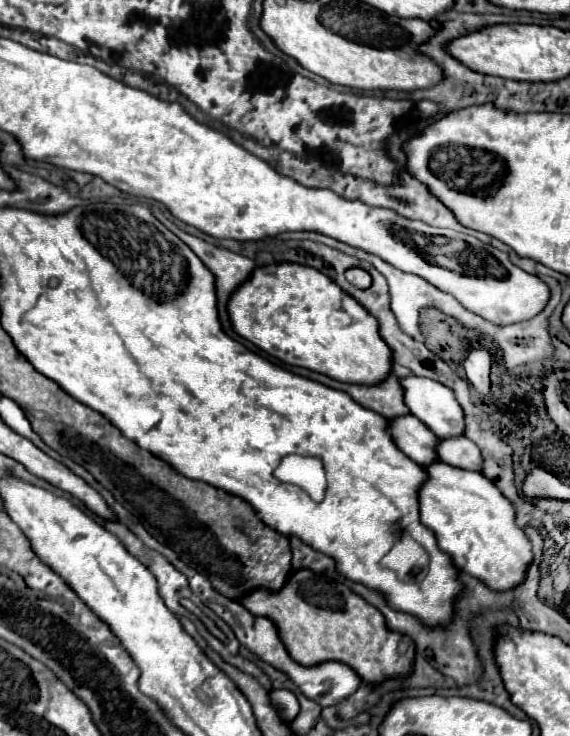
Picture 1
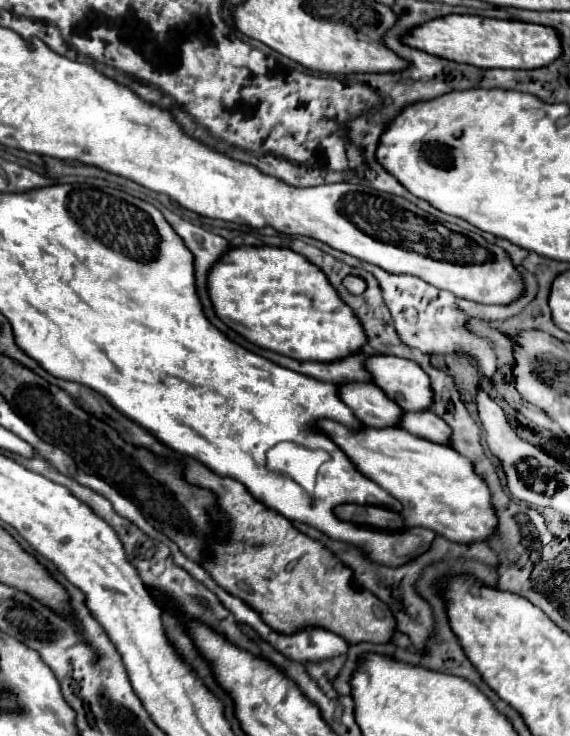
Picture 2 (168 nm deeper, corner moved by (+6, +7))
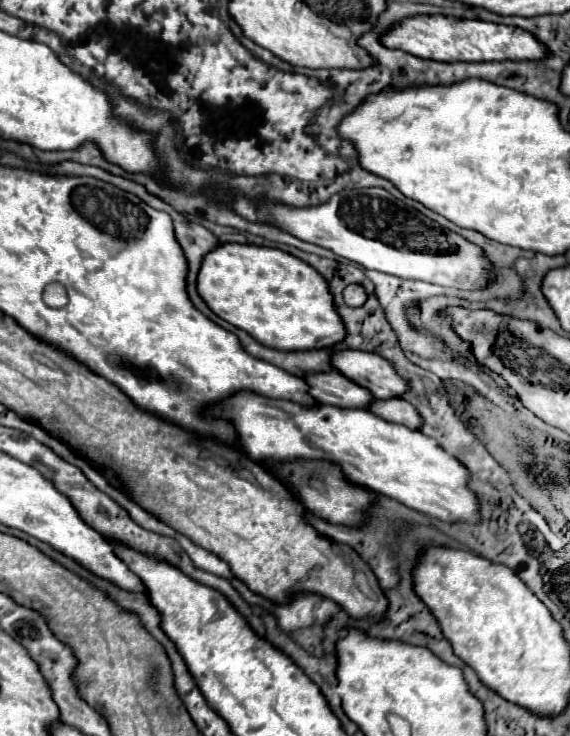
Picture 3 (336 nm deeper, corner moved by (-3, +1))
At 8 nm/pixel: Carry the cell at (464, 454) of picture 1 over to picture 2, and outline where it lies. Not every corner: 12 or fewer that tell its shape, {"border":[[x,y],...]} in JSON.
{"border":[[428,409],[402,411],[400,427],[448,445],[450,427]]}

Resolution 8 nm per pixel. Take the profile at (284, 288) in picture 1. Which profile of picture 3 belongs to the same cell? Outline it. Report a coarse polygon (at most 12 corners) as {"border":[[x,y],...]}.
{"border":[[223,243],[199,295],[277,351],[345,337],[333,295],[281,249]]}

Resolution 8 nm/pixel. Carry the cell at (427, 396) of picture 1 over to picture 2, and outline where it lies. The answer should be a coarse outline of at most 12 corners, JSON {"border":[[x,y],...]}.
{"border":[[366,359],[372,383],[402,409],[420,411],[434,397],[414,361]]}

